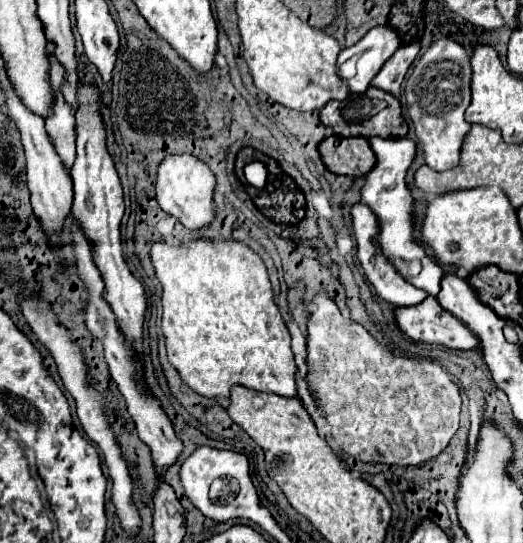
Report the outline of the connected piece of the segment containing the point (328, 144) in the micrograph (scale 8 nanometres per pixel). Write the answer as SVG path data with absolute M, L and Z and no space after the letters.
M328 136L318 146L326 168L334 174L364 176L376 162L366 138Z

